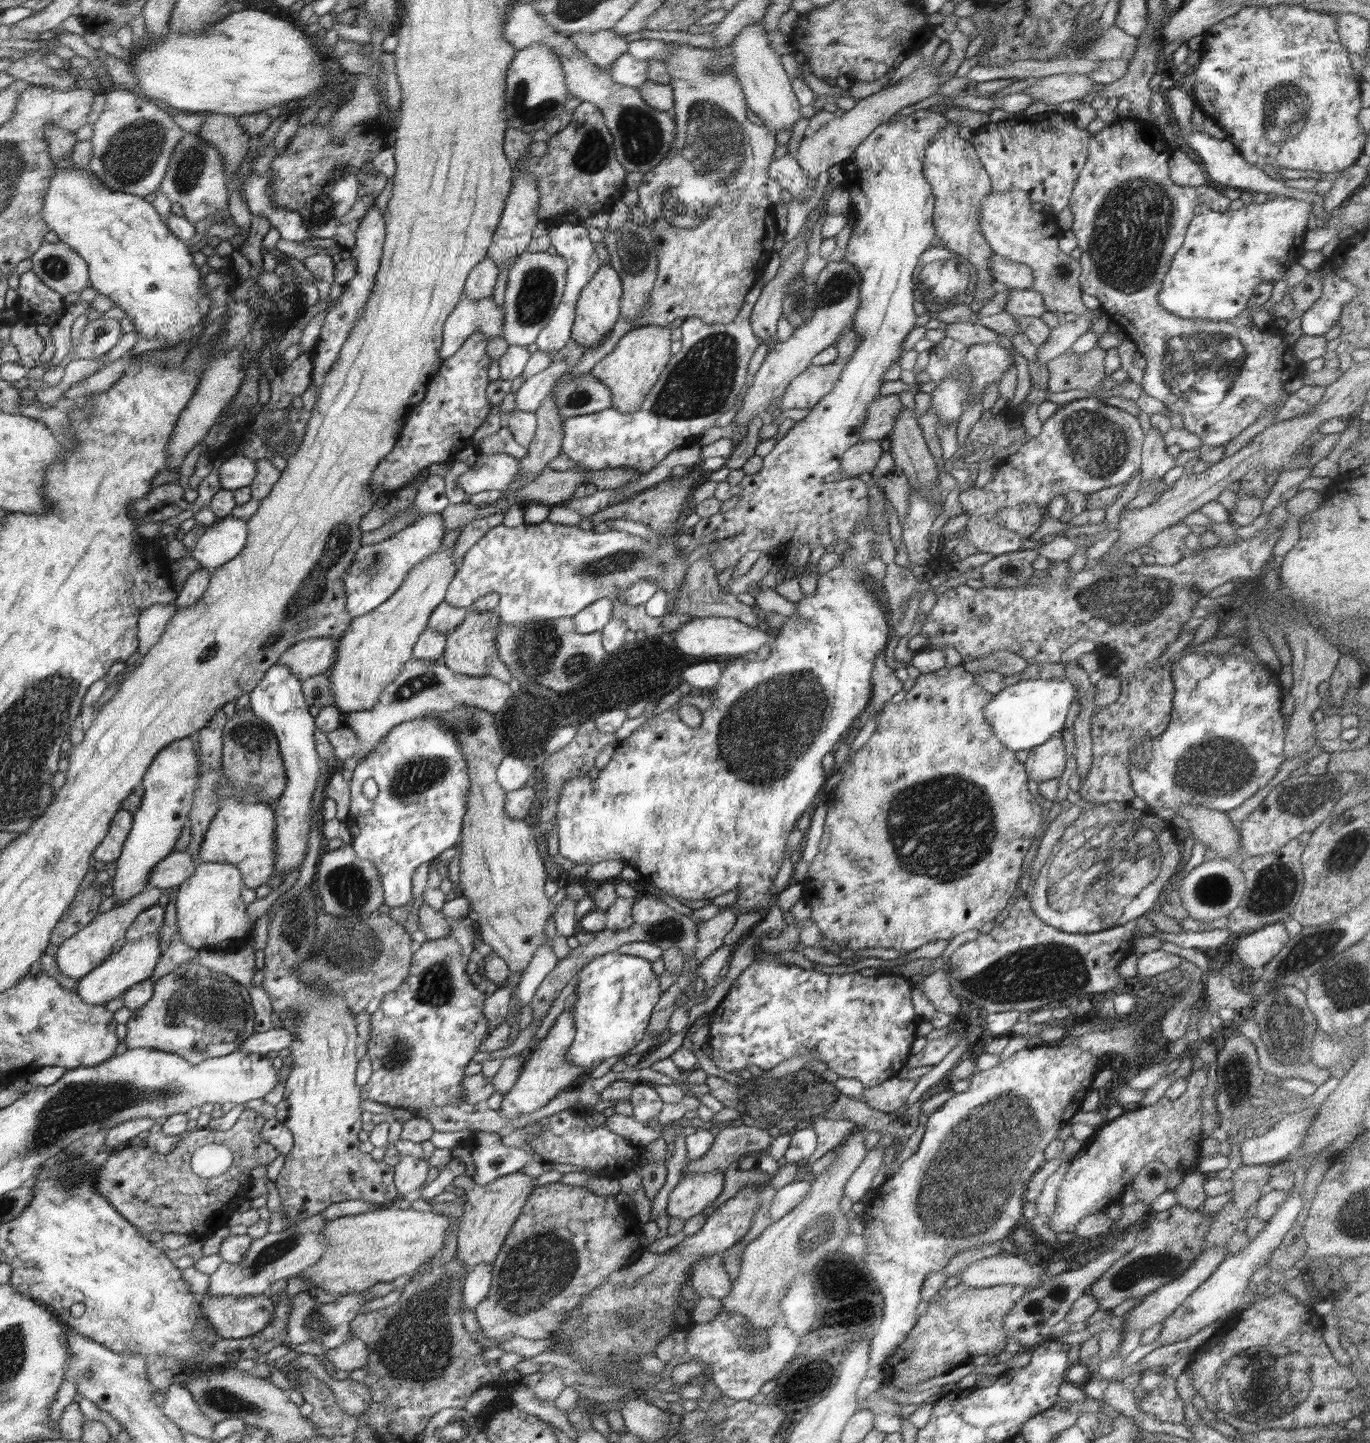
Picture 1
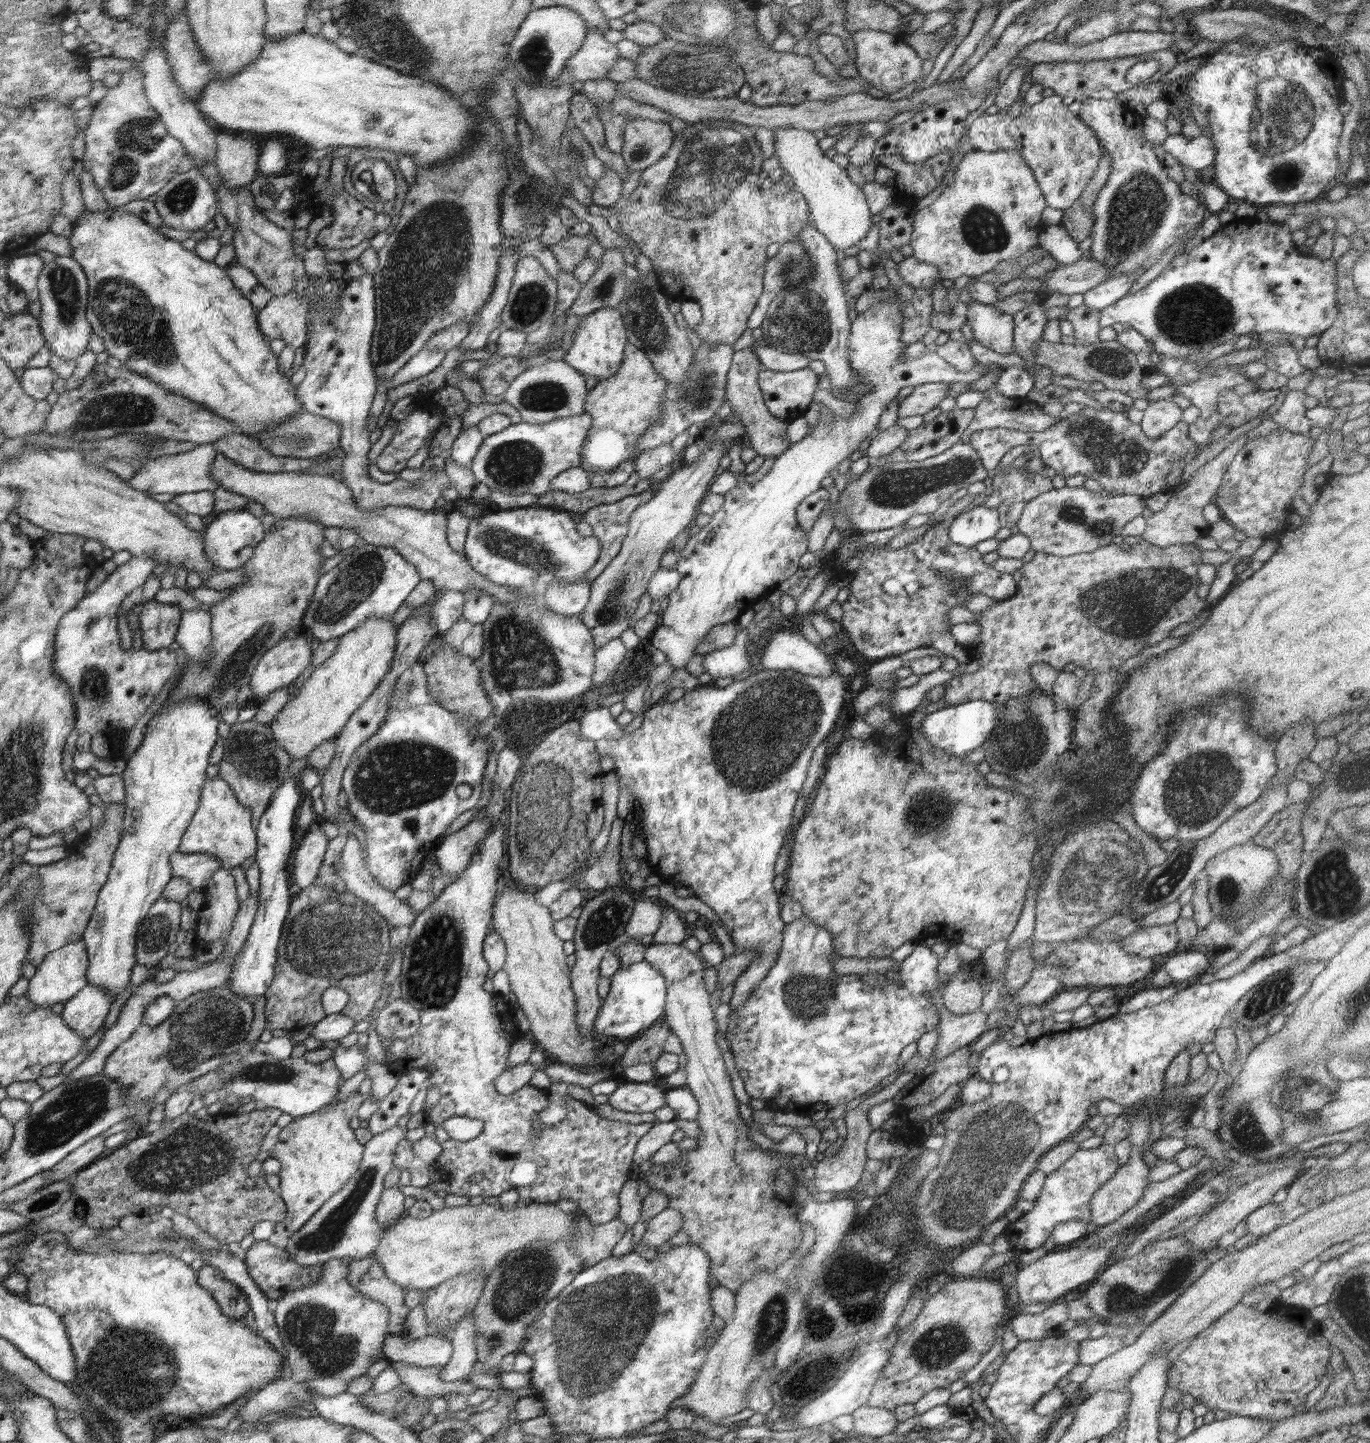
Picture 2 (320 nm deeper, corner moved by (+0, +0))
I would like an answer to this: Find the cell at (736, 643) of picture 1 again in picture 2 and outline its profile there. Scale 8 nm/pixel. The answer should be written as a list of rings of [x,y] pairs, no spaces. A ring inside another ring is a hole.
[[[778,629],[768,633],[770,638],[761,658],[764,669],[792,670],[820,678],[837,672],[830,651],[813,645],[803,634]]]

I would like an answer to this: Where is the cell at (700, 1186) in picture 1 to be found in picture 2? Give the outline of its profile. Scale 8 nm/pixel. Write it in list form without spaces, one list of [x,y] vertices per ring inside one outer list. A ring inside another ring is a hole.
[[[664,1209],[648,1221],[646,1232],[639,1242],[650,1248],[662,1246],[681,1230],[682,1219],[682,1215],[677,1210]]]

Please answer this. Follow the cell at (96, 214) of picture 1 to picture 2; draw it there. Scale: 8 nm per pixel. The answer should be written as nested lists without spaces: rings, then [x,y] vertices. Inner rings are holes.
[[[114,208],[104,212],[85,211],[76,222],[72,222],[72,234],[69,237],[70,245],[73,248],[72,257],[83,268],[89,282],[88,304],[85,315],[89,320],[93,333],[102,338],[104,348],[109,356],[118,358],[122,366],[128,370],[145,374],[171,393],[183,396],[192,402],[197,402],[220,418],[233,422],[240,429],[240,433],[254,439],[254,441],[258,441],[260,433],[266,431],[266,426],[269,424],[268,420],[279,422],[279,420],[283,420],[287,416],[293,416],[293,414],[301,412],[303,404],[299,399],[297,386],[290,381],[290,374],[284,374],[279,369],[279,358],[270,349],[269,341],[263,335],[262,328],[259,327],[258,316],[254,309],[255,303],[249,301],[241,293],[241,290],[236,288],[225,268],[216,265],[216,263],[206,262],[200,256],[196,256],[194,251],[182,247],[182,243],[165,238],[158,232],[156,226],[148,224],[138,216],[134,216],[129,212],[120,212]]]

